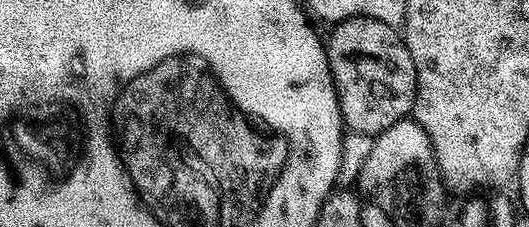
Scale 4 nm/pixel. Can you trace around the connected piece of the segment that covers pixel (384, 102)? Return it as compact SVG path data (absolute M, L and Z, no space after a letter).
M354 16L335 23L330 30L330 40L328 36L325 41L326 57L334 79L343 125L349 131L363 132L365 136L375 137L378 133L388 130L388 126L407 119L414 111L416 66L412 62L412 54L408 54L408 46L400 35L399 29L392 25L385 25L376 18Z

